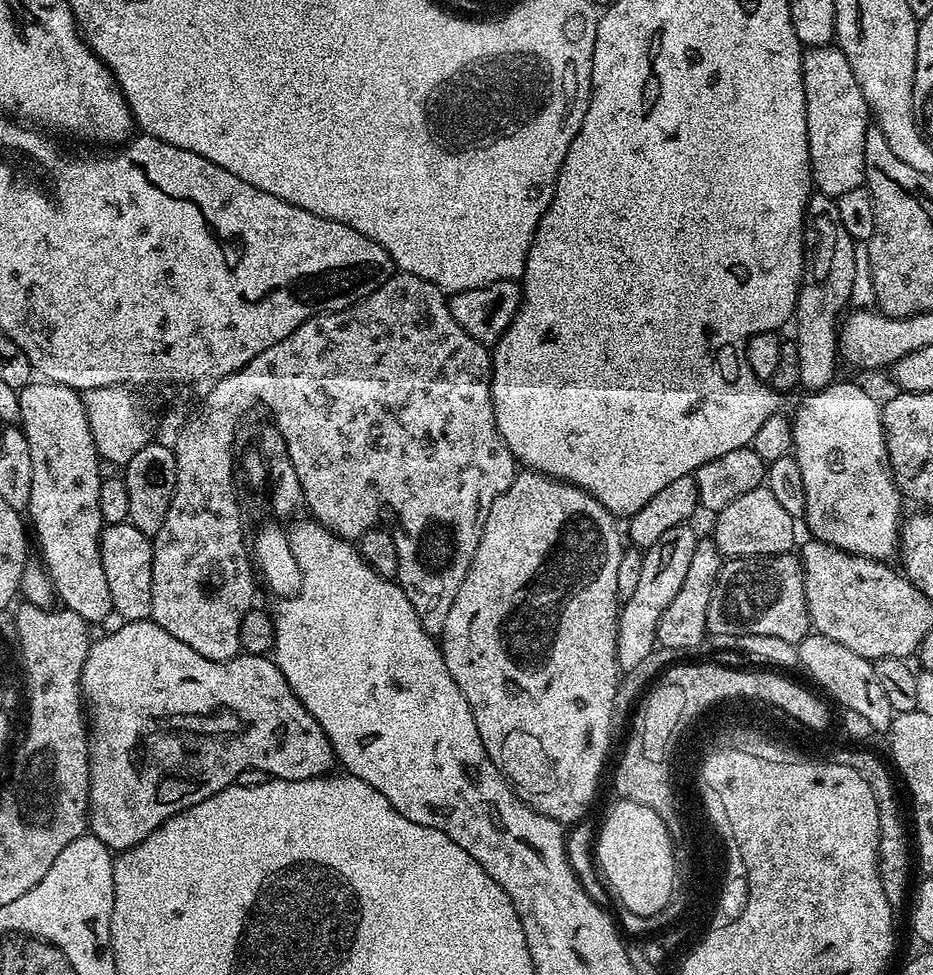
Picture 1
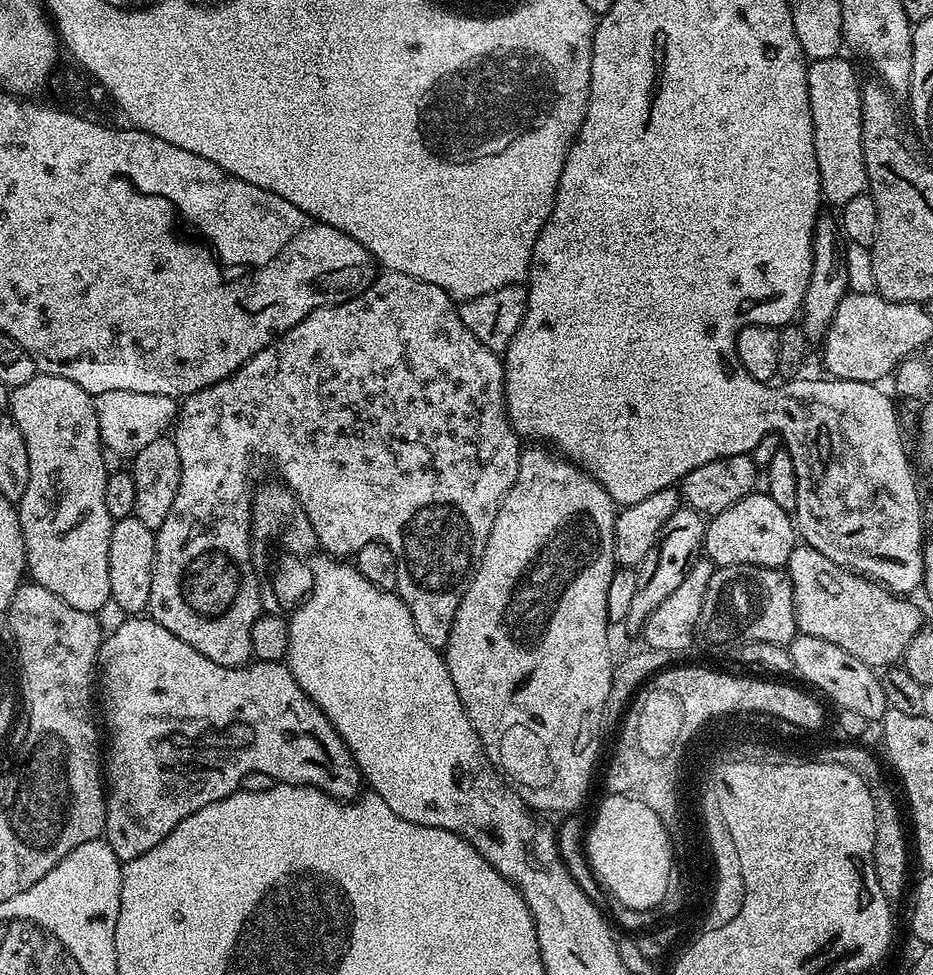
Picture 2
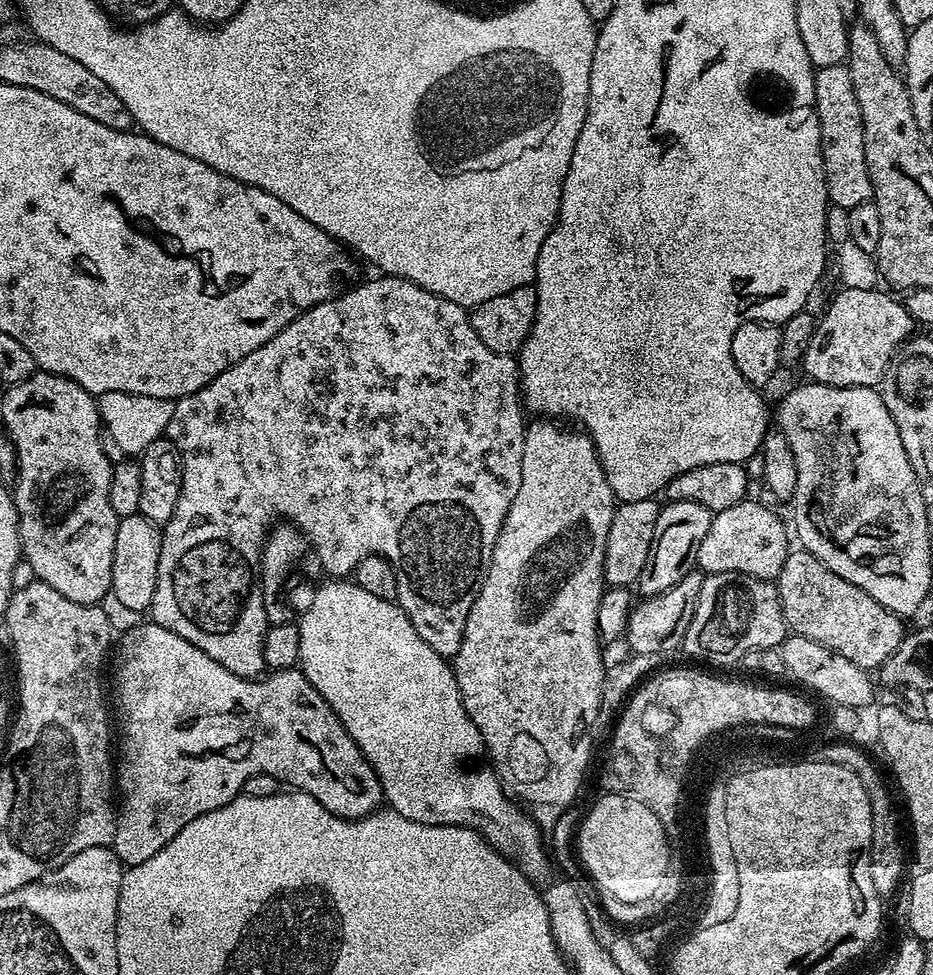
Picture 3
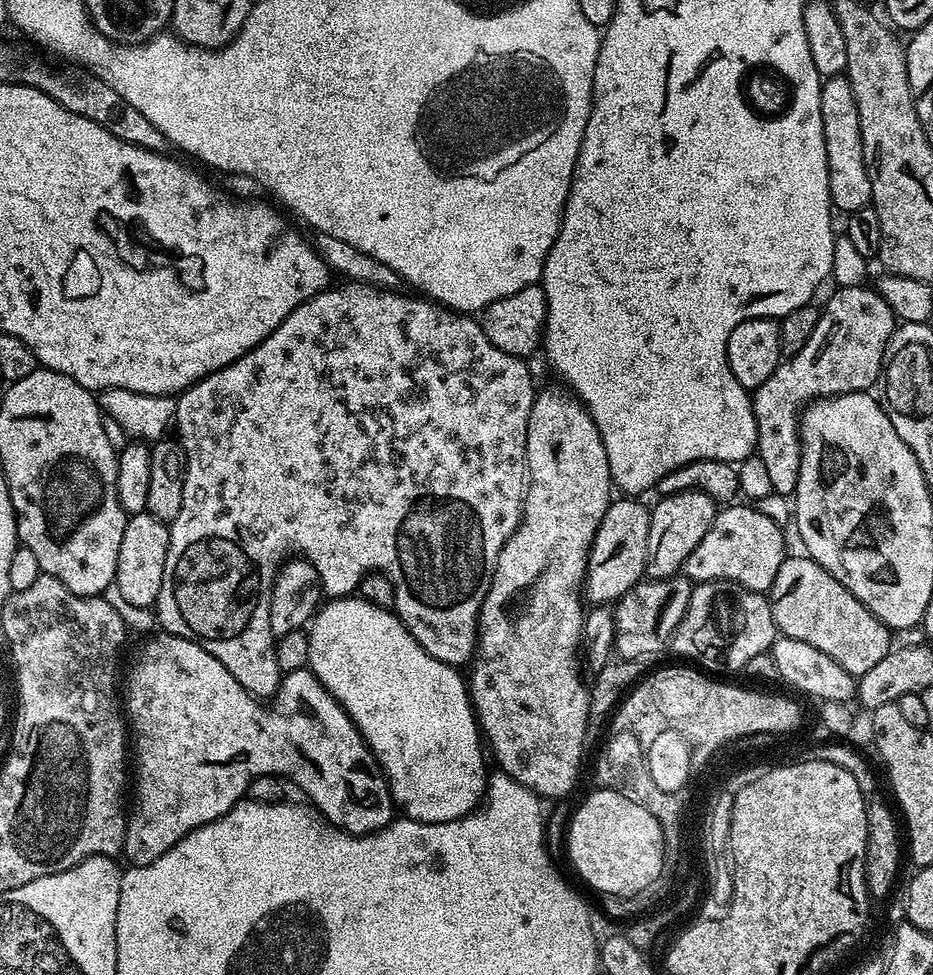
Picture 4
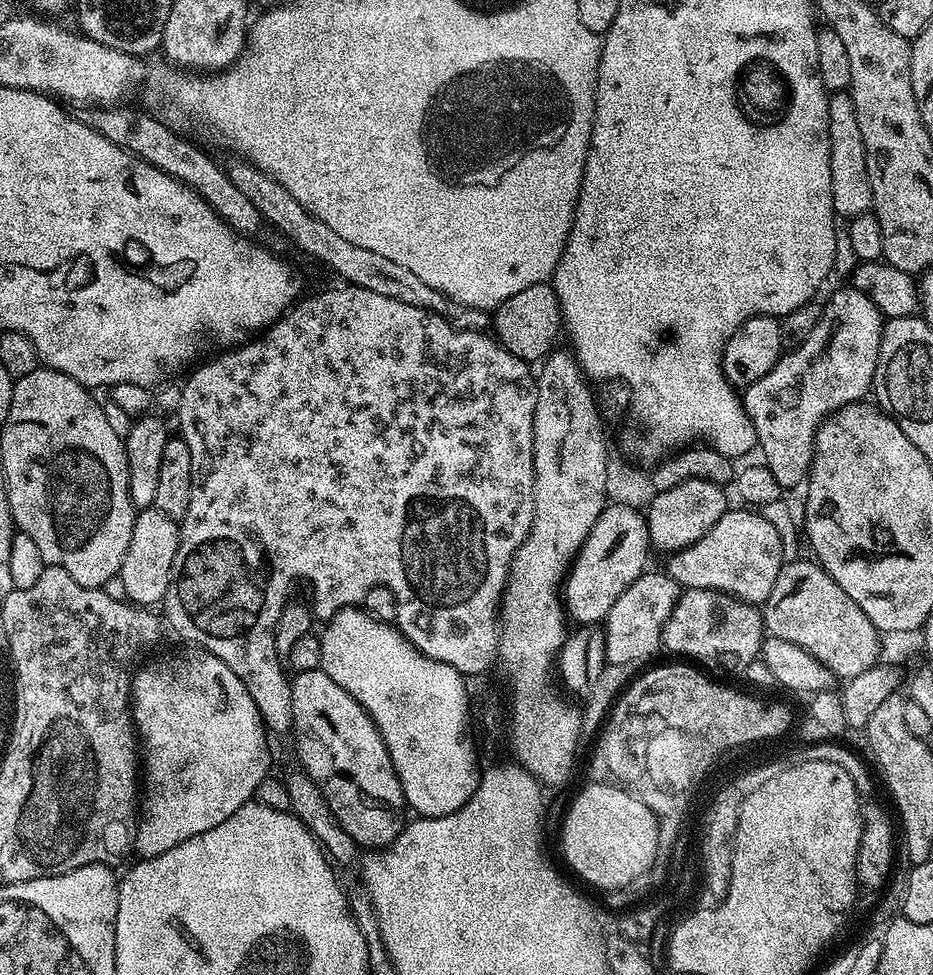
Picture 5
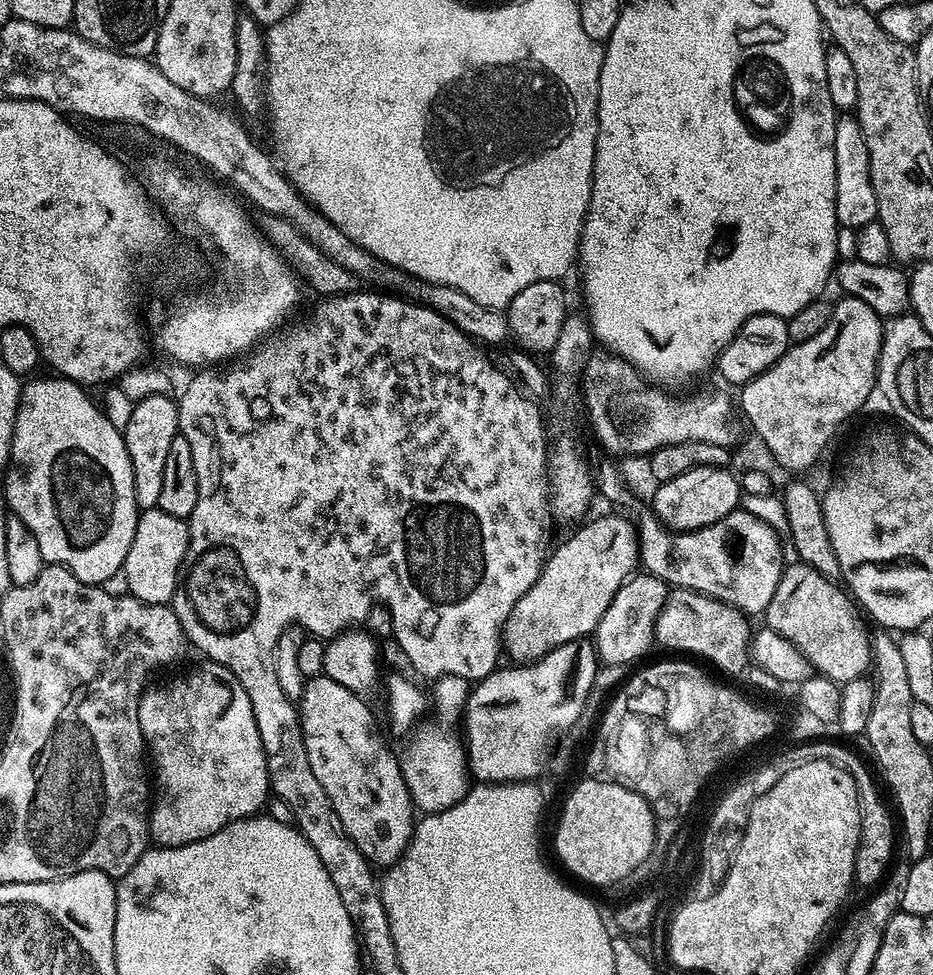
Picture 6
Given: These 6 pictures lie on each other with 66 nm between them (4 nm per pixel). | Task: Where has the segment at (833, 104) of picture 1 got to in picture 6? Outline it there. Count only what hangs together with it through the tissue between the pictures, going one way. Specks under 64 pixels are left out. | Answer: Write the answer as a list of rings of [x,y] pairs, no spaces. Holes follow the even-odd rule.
[[[844,114],[830,132],[830,164],[834,169],[834,211],[841,229],[855,230],[877,219],[878,198],[870,178],[870,154],[855,115]]]

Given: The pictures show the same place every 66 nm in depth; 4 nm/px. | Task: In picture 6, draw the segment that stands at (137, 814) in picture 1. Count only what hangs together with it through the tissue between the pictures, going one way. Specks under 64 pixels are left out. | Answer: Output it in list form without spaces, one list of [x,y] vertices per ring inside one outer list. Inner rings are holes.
[[[203,662],[197,668],[189,670],[185,676],[176,676],[169,684],[160,684],[157,688],[149,687],[140,695],[138,706],[138,722],[142,726],[144,743],[147,755],[150,757],[150,764],[156,767],[156,784],[154,780],[154,799],[150,804],[150,815],[148,817],[148,835],[159,847],[173,848],[190,842],[198,842],[218,830],[222,830],[230,822],[241,820],[247,816],[259,813],[265,807],[270,796],[270,785],[268,782],[268,756],[264,753],[262,738],[258,734],[258,726],[254,722],[254,710],[242,682],[226,670],[226,666]],[[325,676],[311,677],[304,685],[304,694],[298,701],[298,711],[304,729],[304,742],[308,746],[310,766],[322,782],[326,794],[330,794],[330,802],[334,802],[334,810],[338,810],[338,818],[342,818],[342,826],[346,834],[358,846],[358,850],[373,866],[391,866],[400,859],[408,844],[412,841],[414,827],[414,805],[412,795],[406,786],[402,760],[388,749],[386,741],[380,737],[376,729],[376,716],[368,709],[363,695],[352,692],[346,686],[334,682],[334,678]]]

